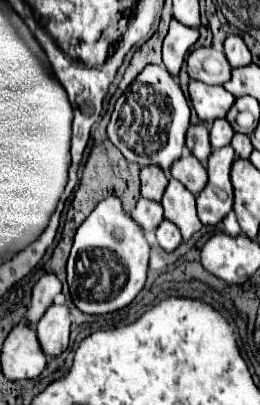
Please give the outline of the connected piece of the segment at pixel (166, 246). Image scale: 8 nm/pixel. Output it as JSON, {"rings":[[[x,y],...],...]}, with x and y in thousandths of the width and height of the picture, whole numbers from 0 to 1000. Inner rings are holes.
{"rings":[[[627,546],[604,560],[604,600],[627,620],[673,620],[696,605],[696,575],[681,575],[681,560],[650,546]]]}

